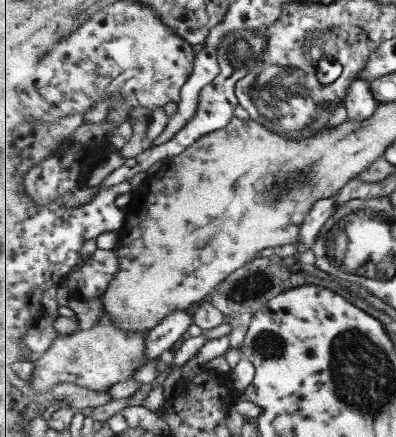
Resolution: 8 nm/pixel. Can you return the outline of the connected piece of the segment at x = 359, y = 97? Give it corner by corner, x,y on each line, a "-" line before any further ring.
358,79
353,82
345,105
350,119
362,121
372,118
380,107
380,103
372,91
372,80

